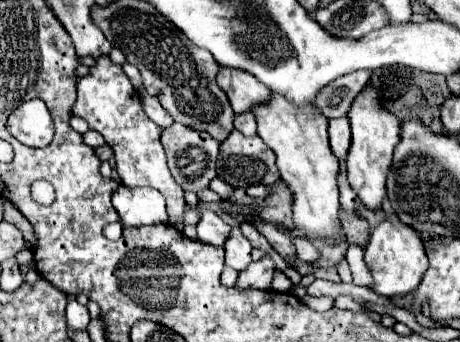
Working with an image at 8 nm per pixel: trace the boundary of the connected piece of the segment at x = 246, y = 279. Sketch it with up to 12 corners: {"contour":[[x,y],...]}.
{"contour":[[269,254],[239,272],[236,286],[271,290],[275,262]]}

